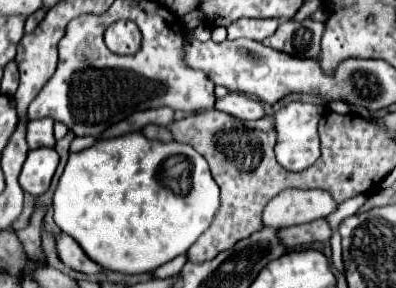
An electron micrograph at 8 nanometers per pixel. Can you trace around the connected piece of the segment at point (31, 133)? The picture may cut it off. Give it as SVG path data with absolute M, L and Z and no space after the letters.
M37 119L27 123L27 143L29 149L39 149L39 147L55 147L53 139L53 119Z

